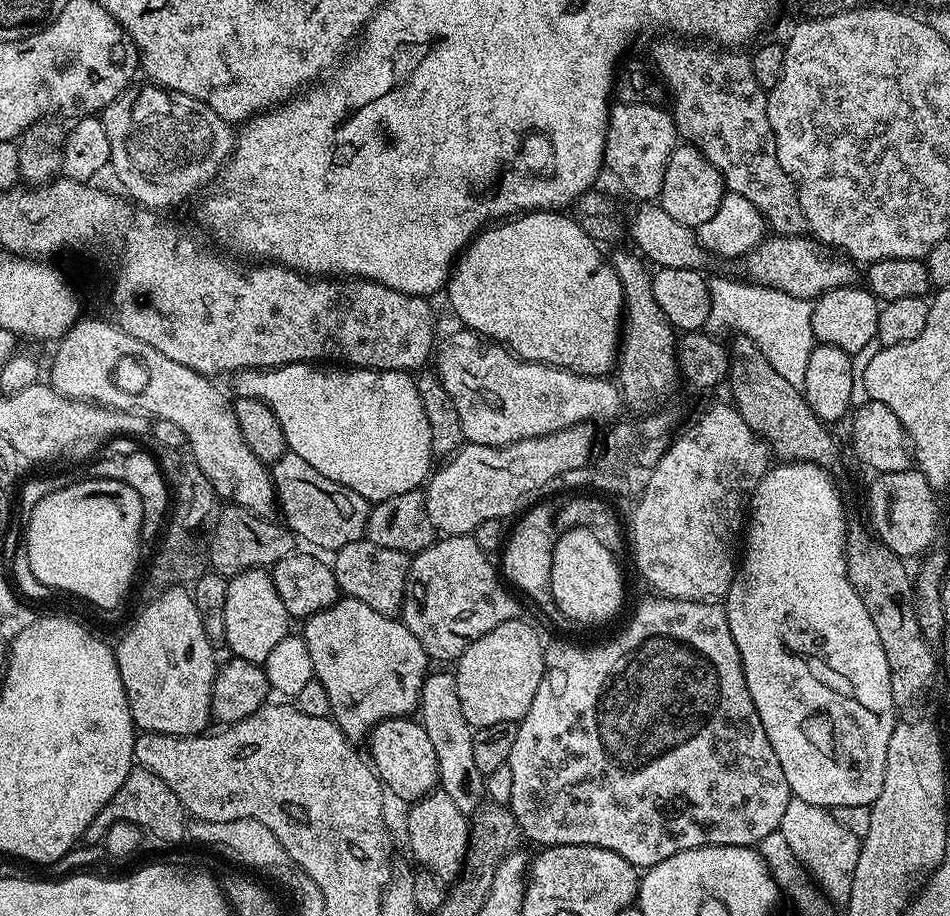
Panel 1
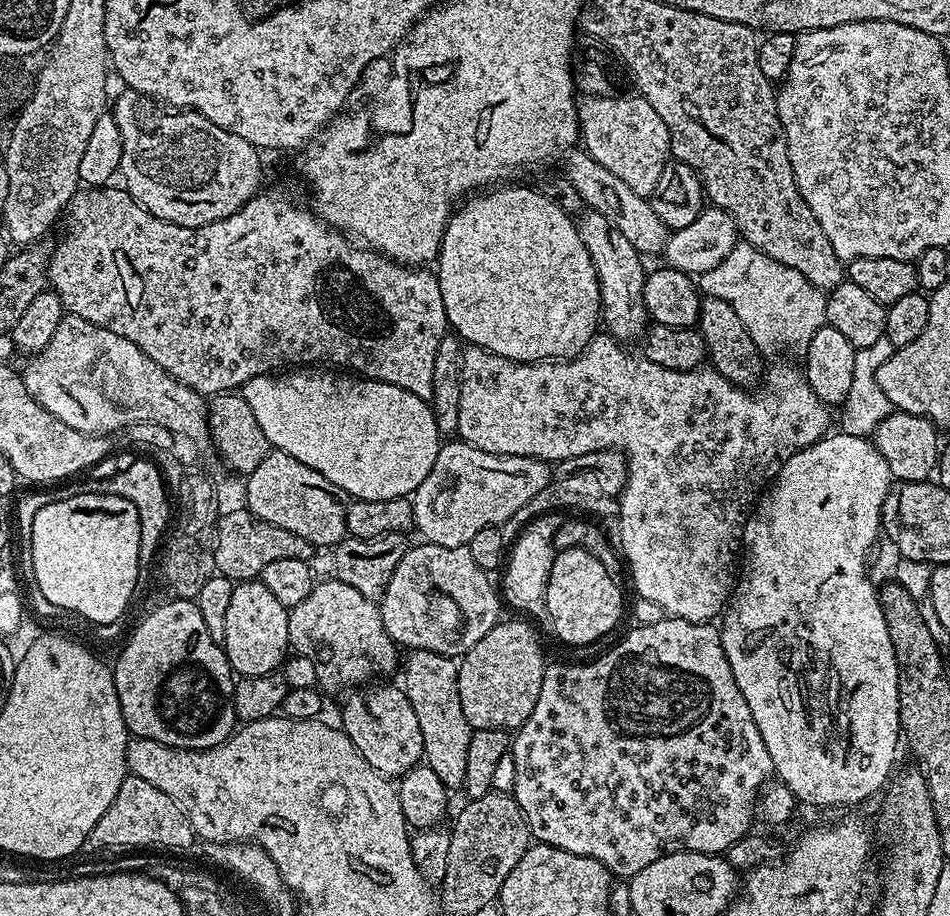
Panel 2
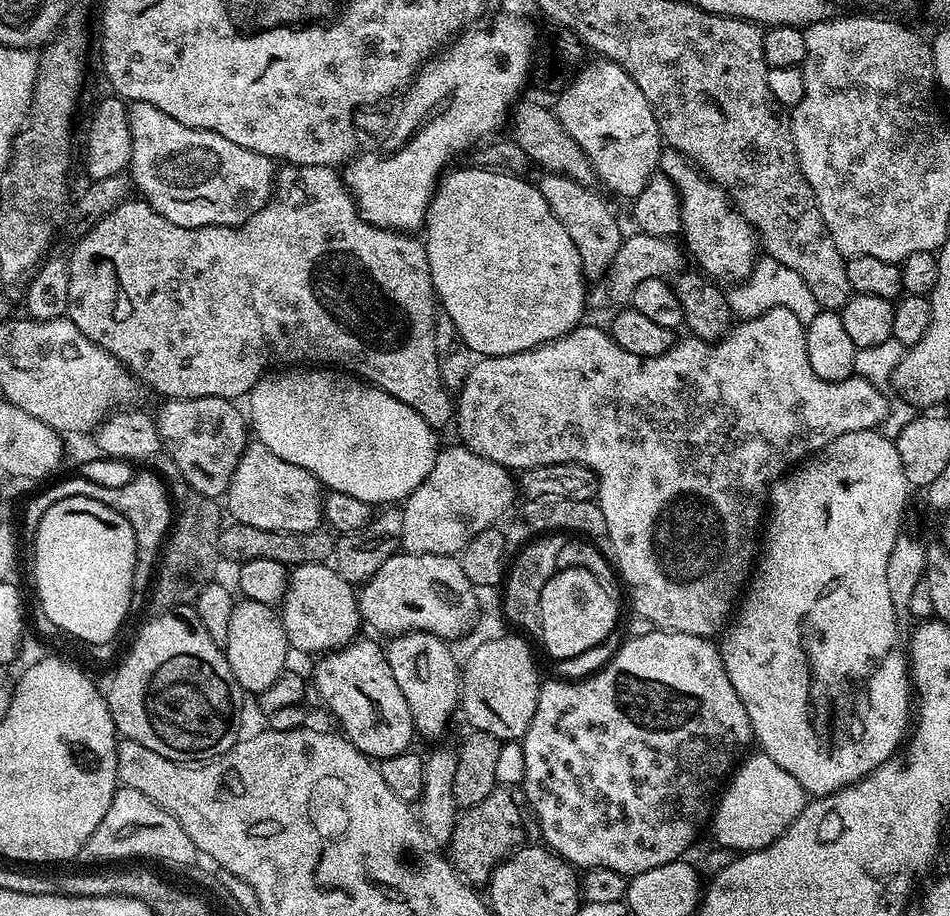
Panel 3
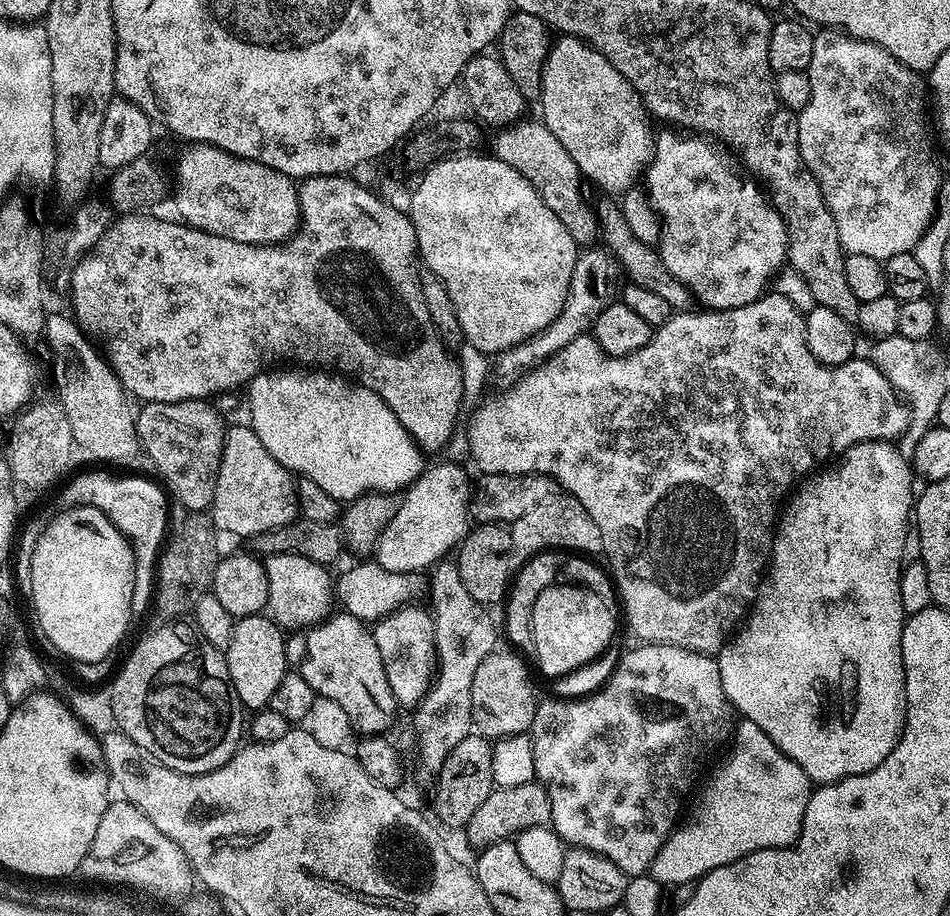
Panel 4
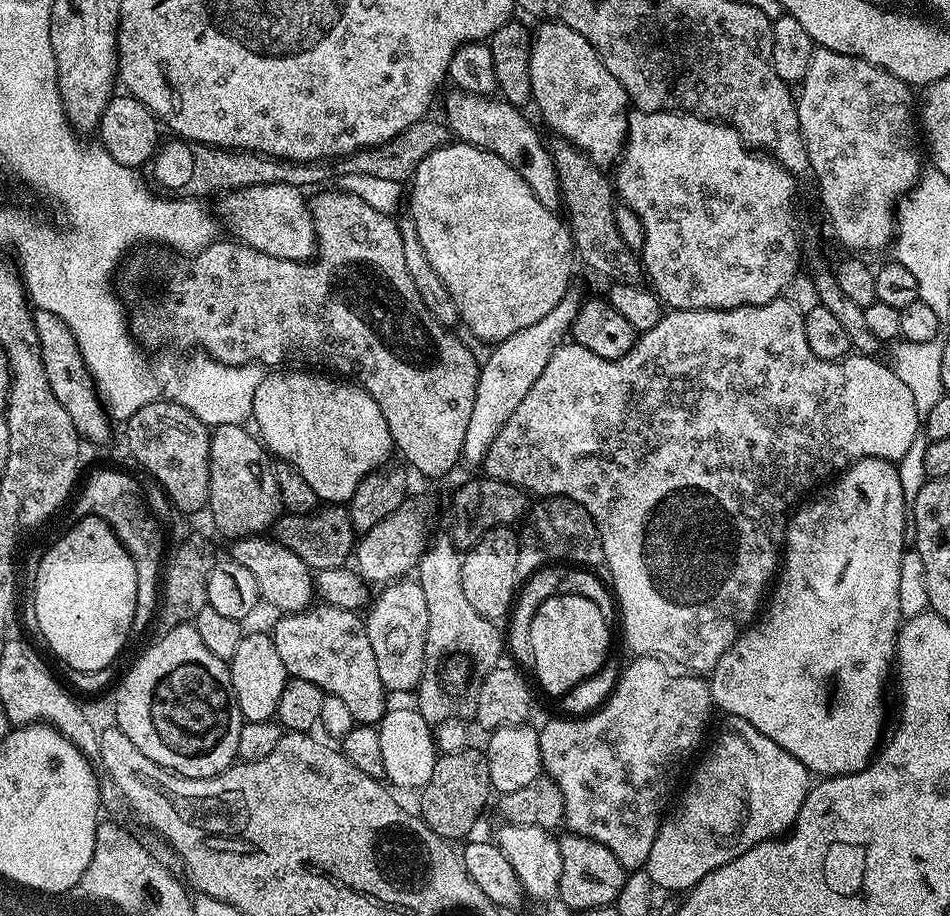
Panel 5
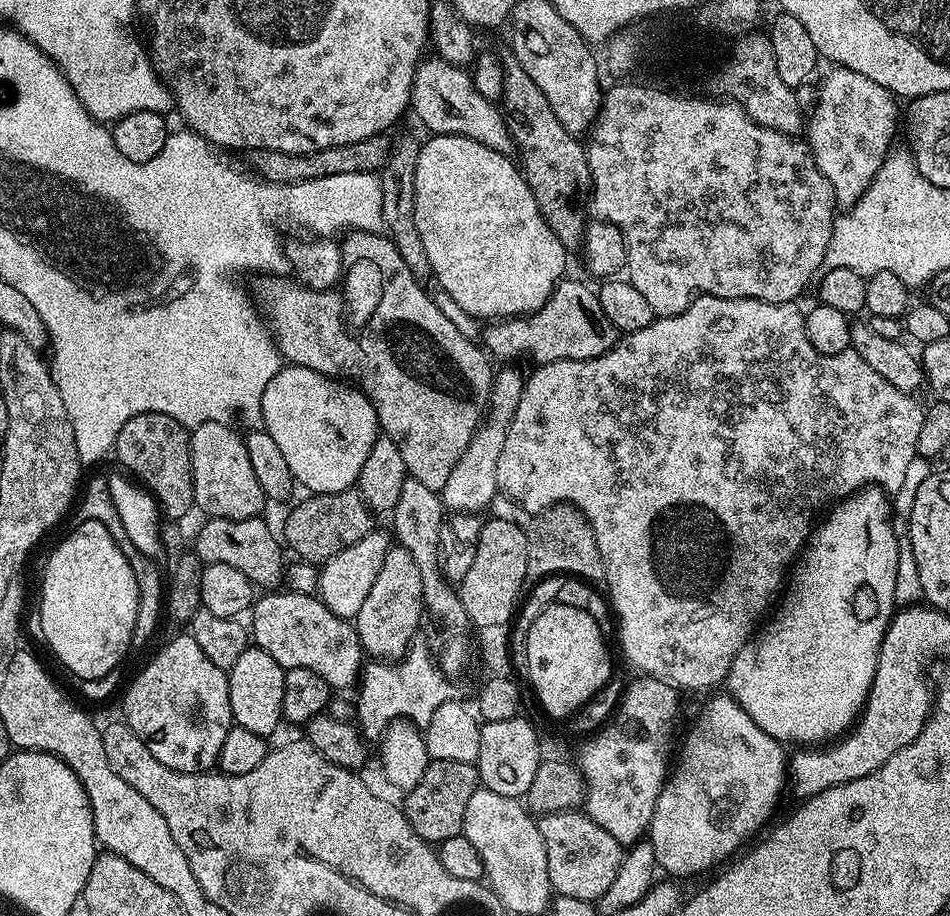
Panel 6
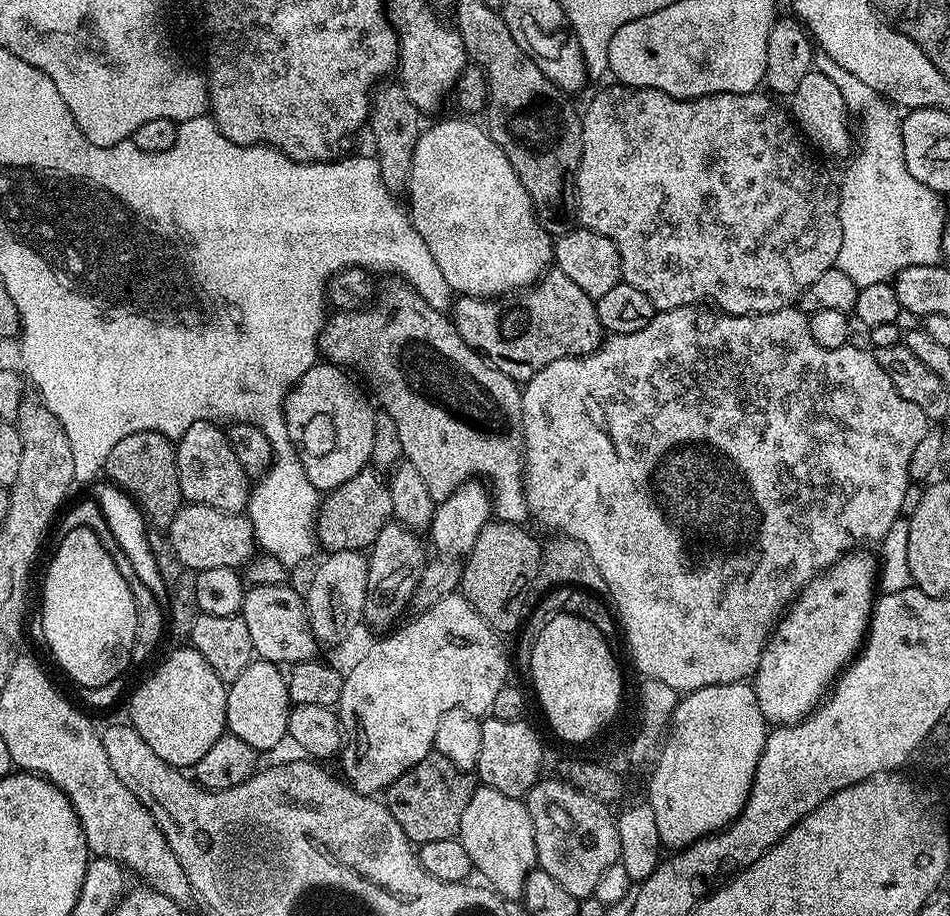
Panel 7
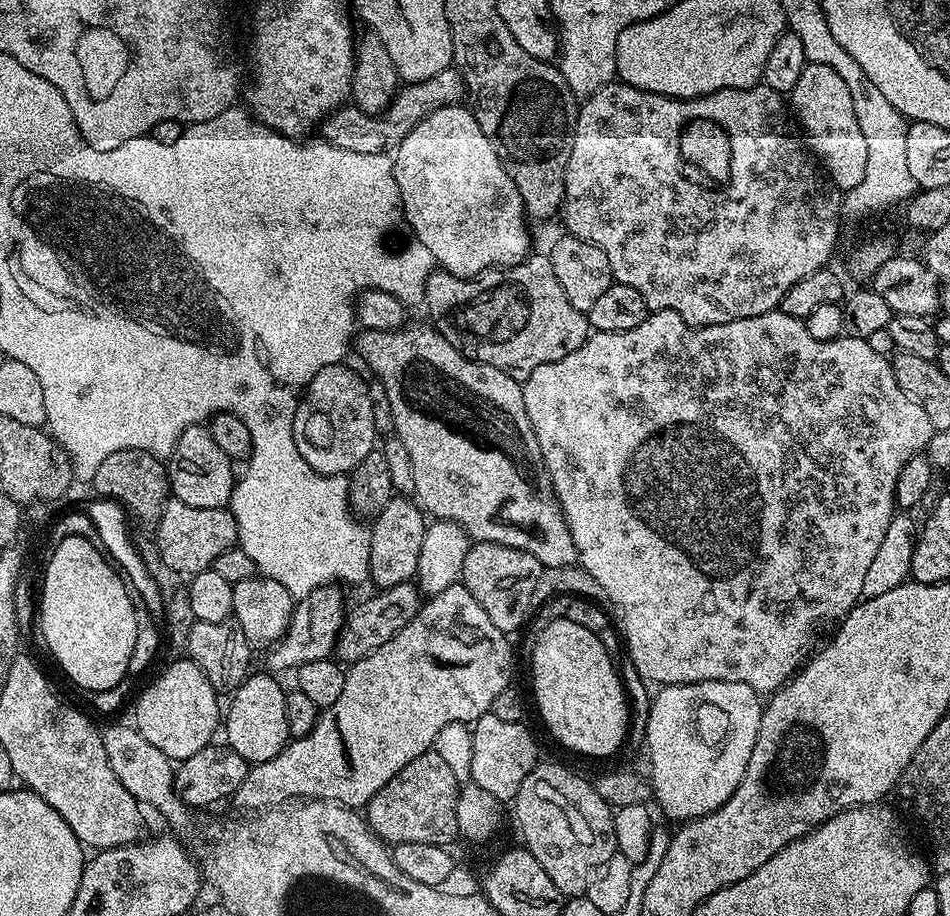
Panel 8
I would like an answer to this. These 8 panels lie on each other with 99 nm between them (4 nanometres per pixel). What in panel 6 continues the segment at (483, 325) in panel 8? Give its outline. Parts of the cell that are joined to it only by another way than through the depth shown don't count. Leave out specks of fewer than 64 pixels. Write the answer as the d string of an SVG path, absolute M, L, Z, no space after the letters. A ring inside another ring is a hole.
M565 278L557 284L540 311L526 316L509 316L489 323L482 332L482 344L497 361L514 362L519 356L529 356L533 365L555 360L589 360L598 358L616 347L616 327L606 318L602 302L580 280Z

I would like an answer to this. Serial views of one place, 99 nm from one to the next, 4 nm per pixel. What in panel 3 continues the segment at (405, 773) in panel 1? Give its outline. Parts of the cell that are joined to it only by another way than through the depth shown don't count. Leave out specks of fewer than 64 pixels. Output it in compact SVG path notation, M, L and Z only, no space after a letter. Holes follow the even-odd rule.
M357 638L344 648L319 657L313 670L316 692L336 715L339 731L347 736L362 755L379 762L413 747L412 715L398 682L390 670L387 651L372 640Z

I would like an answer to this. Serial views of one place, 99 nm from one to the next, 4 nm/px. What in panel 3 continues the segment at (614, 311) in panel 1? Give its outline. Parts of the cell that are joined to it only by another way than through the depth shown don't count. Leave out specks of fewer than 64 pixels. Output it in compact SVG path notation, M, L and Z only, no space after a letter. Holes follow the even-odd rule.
M469 167L460 168L457 172L449 171L441 179L436 186L436 193L432 195L432 200L428 203L428 213L424 216L423 227L428 228L428 233L423 233L422 239L426 258L430 262L430 278L443 315L450 317L454 326L458 326L462 338L466 338L466 346L470 346L473 353L479 354L481 357L530 352L534 348L541 348L543 344L562 338L568 332L573 332L583 321L580 319L584 316L584 298L586 302L584 283L586 283L586 277L582 258L578 258L578 246L574 246L570 234L566 234L566 226L562 226L562 222L558 222L558 218L554 218L546 198L533 181L531 184L531 179L514 176L509 172L494 168Z

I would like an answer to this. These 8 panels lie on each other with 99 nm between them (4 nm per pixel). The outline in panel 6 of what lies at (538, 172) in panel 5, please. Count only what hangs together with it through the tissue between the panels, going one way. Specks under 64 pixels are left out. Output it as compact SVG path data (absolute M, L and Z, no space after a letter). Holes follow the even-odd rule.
M441 58L428 59L421 59L416 66L410 108L413 113L416 111L417 118L429 128L429 133L438 136L466 136L482 142L484 146L490 146L490 150L511 157L514 145L507 119L493 101L478 94L469 69Z

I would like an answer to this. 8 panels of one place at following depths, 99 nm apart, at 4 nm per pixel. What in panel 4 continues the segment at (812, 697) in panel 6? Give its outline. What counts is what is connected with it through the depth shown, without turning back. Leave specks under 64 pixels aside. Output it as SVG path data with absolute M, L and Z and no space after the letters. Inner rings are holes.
M867 440L856 444L843 453L841 460L844 460L841 464L833 463L831 466L821 467L815 474L809 475L783 505L774 529L772 554L768 561L766 575L760 581L756 599L753 600L742 627L718 653L722 690L726 690L726 698L733 709L743 719L754 722L754 726L762 726L765 734L791 760L798 762L798 766L806 770L808 779L817 785L833 784L835 780L861 776L874 770L900 741L900 733L904 730L906 719L904 667L902 666L902 630L906 617L902 610L900 574L902 561L905 559L903 558L904 543L910 540L910 517L914 512L914 491L912 492L914 469L909 457L901 452L895 443L882 440Z

